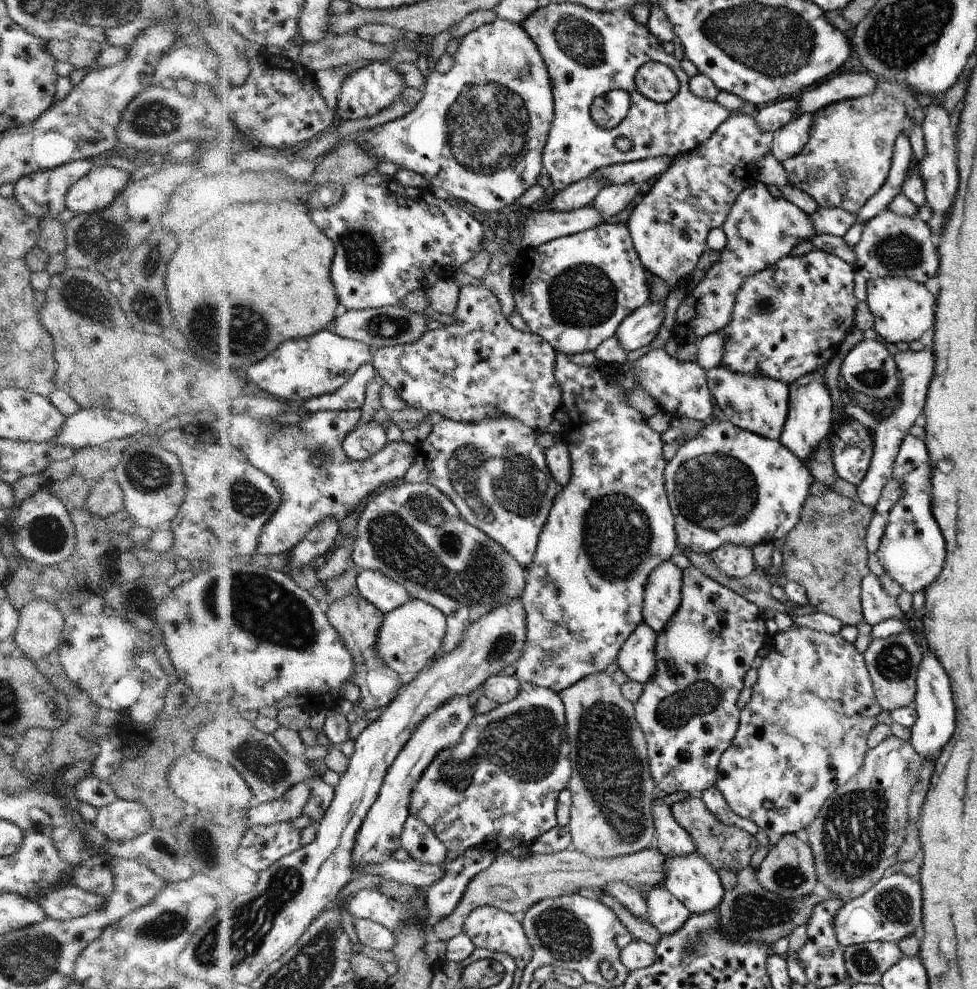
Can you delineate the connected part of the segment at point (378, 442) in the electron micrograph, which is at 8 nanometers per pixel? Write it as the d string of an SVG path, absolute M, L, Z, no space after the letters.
M369 422L351 433L343 446L352 461L368 461L389 444L386 439L385 429Z

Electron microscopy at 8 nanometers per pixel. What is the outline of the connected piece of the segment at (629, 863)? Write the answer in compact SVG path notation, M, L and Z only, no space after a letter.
M574 846L558 853L531 853L523 859L516 859L510 853L498 854L489 868L472 878L458 909L450 917L435 922L435 938L445 942L456 938L458 934L465 932L469 915L484 906L492 906L507 914L516 915L517 912L526 913L541 901L572 895L582 888L599 891L604 884L611 881L624 882L630 887L642 886L651 889L665 882L666 860L667 857L659 852L657 847L608 859L584 856Z

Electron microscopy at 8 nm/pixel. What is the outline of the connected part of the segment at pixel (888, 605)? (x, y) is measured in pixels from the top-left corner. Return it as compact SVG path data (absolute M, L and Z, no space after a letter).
M868 574L862 583L863 618L874 627L889 619L900 619L904 614L897 606L897 600L888 596L880 585L879 578Z

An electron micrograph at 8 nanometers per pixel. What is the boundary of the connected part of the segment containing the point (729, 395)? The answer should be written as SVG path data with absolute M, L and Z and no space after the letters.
M715 367L705 374L714 400L726 419L743 430L778 441L789 416L788 386L759 375L740 375L723 367Z

